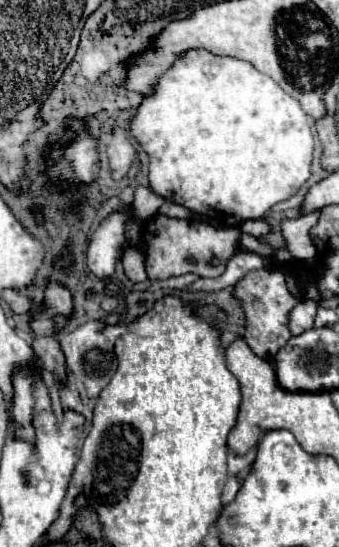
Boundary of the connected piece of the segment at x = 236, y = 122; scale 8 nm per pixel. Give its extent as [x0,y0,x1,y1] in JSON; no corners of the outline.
[132,50,314,226]

